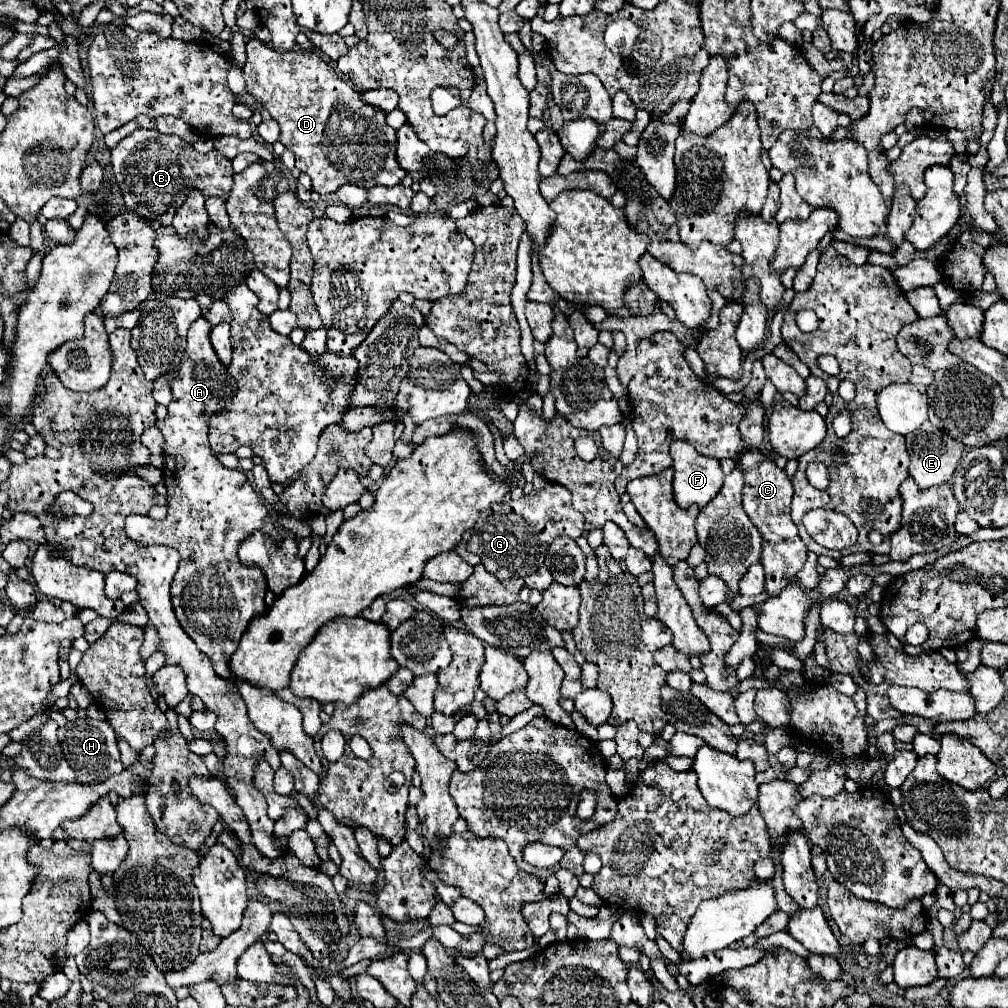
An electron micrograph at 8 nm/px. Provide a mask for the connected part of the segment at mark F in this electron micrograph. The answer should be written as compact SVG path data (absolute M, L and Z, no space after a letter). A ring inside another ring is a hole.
M687 441L671 443L673 457L673 495L679 507L705 507L723 485L723 471L717 459L703 457Z

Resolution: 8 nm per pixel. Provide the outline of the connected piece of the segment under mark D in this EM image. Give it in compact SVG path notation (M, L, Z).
M251 37L247 43L247 63L243 67L243 75L249 93L253 93L281 125L279 141L295 153L295 167L311 177L313 191L319 195L333 193L347 183L367 189L375 185L393 187L405 177L405 171L395 163L395 129L385 123L385 113L361 103L359 91L347 85L341 75L317 53L303 49L281 51L269 43L261 43L257 37Z

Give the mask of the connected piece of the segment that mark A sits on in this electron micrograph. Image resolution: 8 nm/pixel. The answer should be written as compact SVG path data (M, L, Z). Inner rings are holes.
M197 319L189 333L183 361L173 371L157 377L157 381L167 383L173 391L167 417L157 421L165 439L163 479L169 501L167 517L155 521L148 515L129 515L125 519L125 533L139 545L169 545L179 551L181 563L171 583L175 615L199 651L213 661L215 673L231 679L229 661L241 635L255 617L267 613L263 601L267 593L265 573L257 565L243 565L237 549L255 531L269 535L275 543L281 541L281 535L269 515L269 505L255 493L247 475L241 469L227 469L211 451L209 419L233 403L231 391L237 389L237 383L211 345L211 325L207 319Z

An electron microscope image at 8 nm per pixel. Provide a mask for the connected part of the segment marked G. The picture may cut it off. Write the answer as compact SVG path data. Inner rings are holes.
M547 483L541 491L481 511L467 549L477 553L485 569L497 579L525 577L543 565L545 551L555 537L565 535L576 540L584 531L584 517L573 509L571 493L557 483Z

